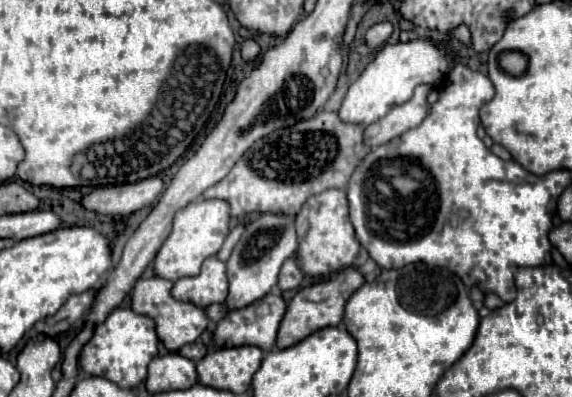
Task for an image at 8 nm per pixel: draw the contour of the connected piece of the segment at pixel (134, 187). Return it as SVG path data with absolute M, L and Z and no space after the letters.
M154 176L134 184L120 184L120 186L104 186L96 188L84 196L82 204L88 210L108 214L108 216L130 216L136 210L150 206L162 192L164 180Z

